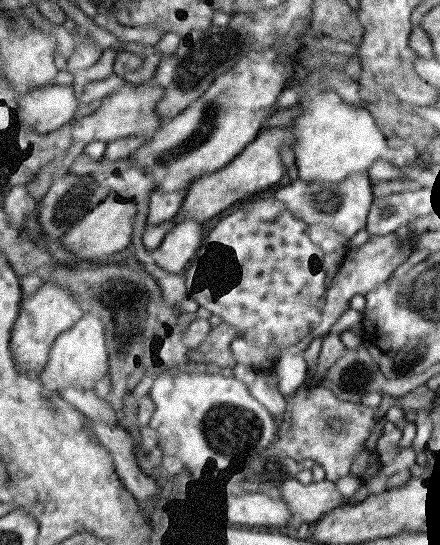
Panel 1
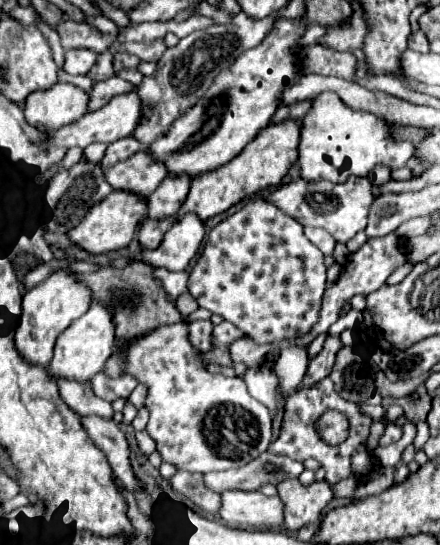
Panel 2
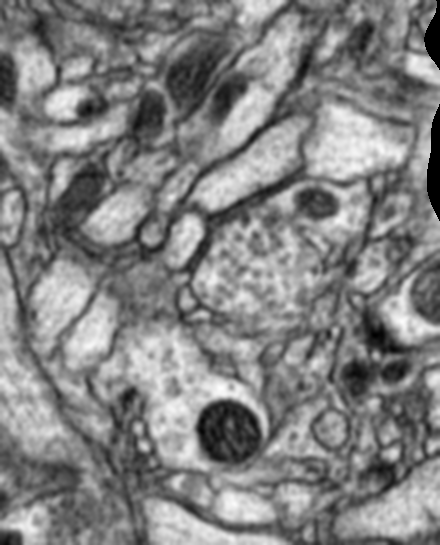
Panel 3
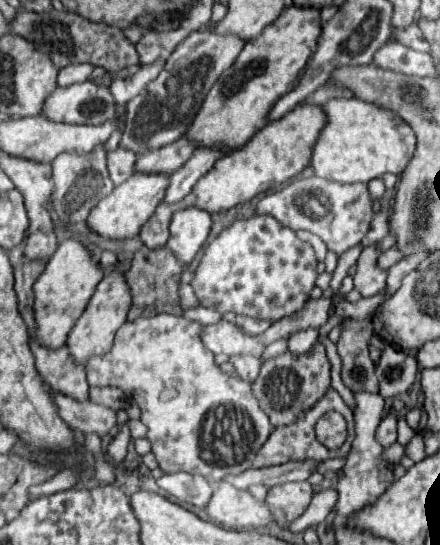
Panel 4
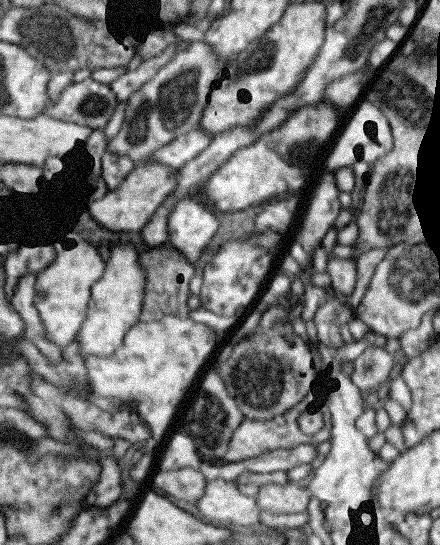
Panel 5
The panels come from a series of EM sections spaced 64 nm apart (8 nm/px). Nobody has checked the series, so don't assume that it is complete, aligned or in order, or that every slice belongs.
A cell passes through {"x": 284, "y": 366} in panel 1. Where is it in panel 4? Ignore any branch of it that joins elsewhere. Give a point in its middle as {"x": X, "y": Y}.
{"x": 300, "y": 344}

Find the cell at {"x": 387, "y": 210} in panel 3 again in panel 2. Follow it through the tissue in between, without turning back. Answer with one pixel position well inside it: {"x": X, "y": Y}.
{"x": 390, "y": 211}

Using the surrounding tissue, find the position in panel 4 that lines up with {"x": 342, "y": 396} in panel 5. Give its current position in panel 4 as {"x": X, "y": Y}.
{"x": 362, "y": 405}

